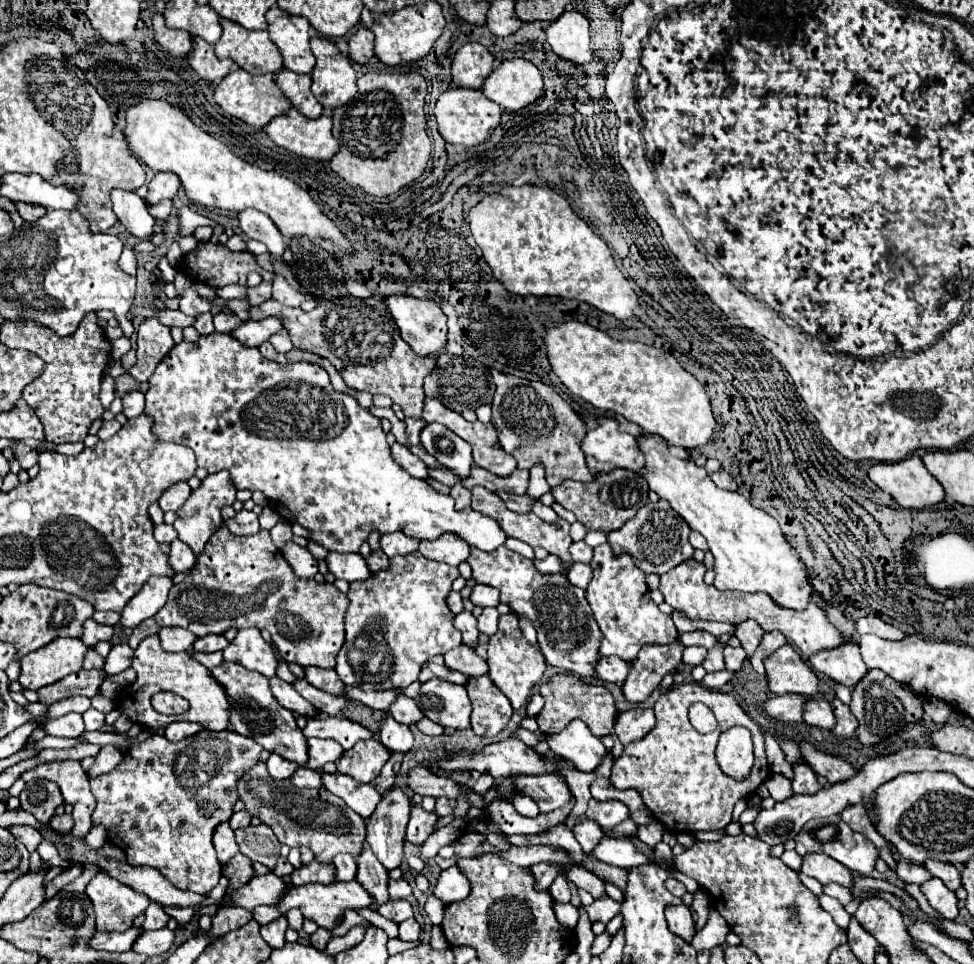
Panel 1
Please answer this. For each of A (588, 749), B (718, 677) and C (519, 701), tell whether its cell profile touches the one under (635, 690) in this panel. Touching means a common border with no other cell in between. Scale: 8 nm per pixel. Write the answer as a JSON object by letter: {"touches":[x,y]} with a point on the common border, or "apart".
{"A":"apart","B":"apart","C":"apart"}

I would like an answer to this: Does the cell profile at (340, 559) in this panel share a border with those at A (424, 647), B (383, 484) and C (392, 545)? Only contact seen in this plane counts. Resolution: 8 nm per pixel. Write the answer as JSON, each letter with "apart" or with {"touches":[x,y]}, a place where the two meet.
{"A":{"touches":[360,580]},"B":{"touches":[343,552]},"C":"apart"}

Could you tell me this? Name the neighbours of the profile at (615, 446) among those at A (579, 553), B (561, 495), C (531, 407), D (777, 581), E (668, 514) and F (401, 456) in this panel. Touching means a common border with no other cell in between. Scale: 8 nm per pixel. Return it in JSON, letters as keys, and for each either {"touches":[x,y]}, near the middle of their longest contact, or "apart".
{"A":"apart","B":{"touches":[622,469]},"C":{"touches":[584,455]},"D":{"touches":[643,455]},"E":"apart","F":"apart"}

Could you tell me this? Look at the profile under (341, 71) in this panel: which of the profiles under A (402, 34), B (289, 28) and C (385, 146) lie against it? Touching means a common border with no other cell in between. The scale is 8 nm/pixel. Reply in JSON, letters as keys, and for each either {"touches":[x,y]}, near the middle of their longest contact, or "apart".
{"A":"apart","B":{"touches":[313,55]},"C":{"touches":[348,102]}}

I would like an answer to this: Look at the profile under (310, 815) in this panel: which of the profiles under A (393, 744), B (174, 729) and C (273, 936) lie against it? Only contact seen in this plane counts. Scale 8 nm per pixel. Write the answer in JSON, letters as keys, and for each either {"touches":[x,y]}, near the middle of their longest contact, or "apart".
{"A":"apart","B":"apart","C":"apart"}

